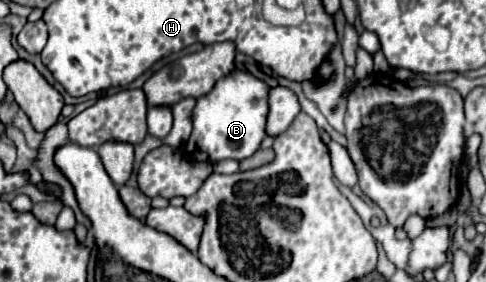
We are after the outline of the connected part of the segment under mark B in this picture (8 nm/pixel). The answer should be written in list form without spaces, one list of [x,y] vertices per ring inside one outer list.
[[[233,70],[223,76],[209,94],[197,98],[193,110],[193,132],[185,142],[185,152],[193,160],[219,162],[225,158],[245,160],[259,150],[261,140],[265,138],[265,120],[267,120],[267,96],[269,86],[255,78],[249,72]]]

